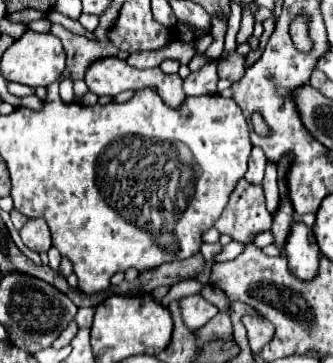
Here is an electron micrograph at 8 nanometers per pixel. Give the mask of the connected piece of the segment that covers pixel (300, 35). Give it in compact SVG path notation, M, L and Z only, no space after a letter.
M296 18L290 26L290 34L292 34L292 40L294 44L300 48L300 50L310 50L312 42L308 40L308 26L306 26L306 20L304 18Z

